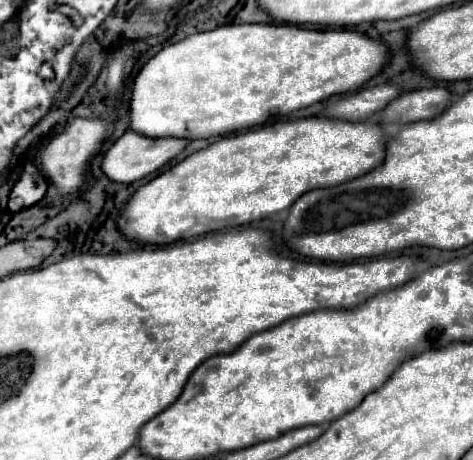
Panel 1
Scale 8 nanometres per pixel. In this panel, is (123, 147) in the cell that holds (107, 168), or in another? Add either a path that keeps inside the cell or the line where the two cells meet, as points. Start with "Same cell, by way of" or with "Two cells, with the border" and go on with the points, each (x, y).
Same cell, by way of (111, 156)

